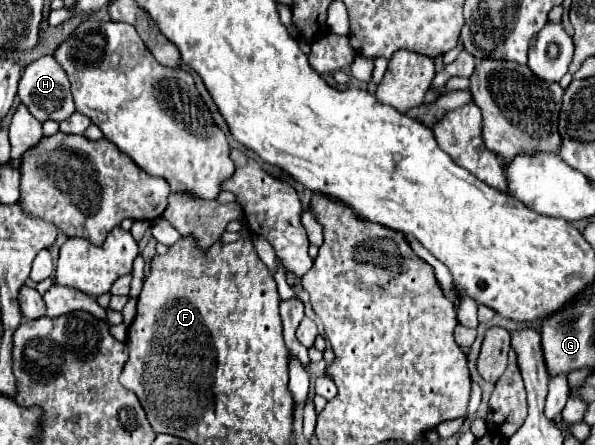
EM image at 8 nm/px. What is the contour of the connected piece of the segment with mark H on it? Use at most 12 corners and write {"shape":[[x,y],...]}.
{"shape":[[53,55],[33,61],[19,99],[37,121],[75,113],[71,83]]}

